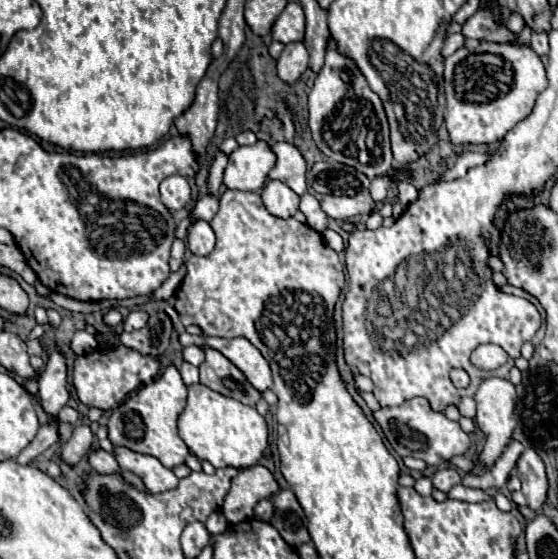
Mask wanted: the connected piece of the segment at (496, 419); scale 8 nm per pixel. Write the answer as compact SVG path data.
M486 379L482 381L482 385L478 387L476 391L476 405L478 405L478 415L476 415L476 423L478 427L484 431L486 435L486 445L484 445L484 451L480 453L480 465L494 465L494 461L502 455L504 447L508 445L510 437L512 437L512 431L518 425L520 415L516 409L518 396L514 385L506 379Z

